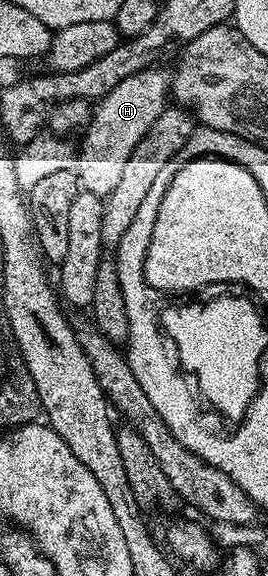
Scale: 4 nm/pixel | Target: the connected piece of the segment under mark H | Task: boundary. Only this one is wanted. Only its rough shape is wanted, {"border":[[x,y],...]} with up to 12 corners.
{"border":[[148,68],[98,99],[77,150],[82,189],[117,188],[169,102]]}

